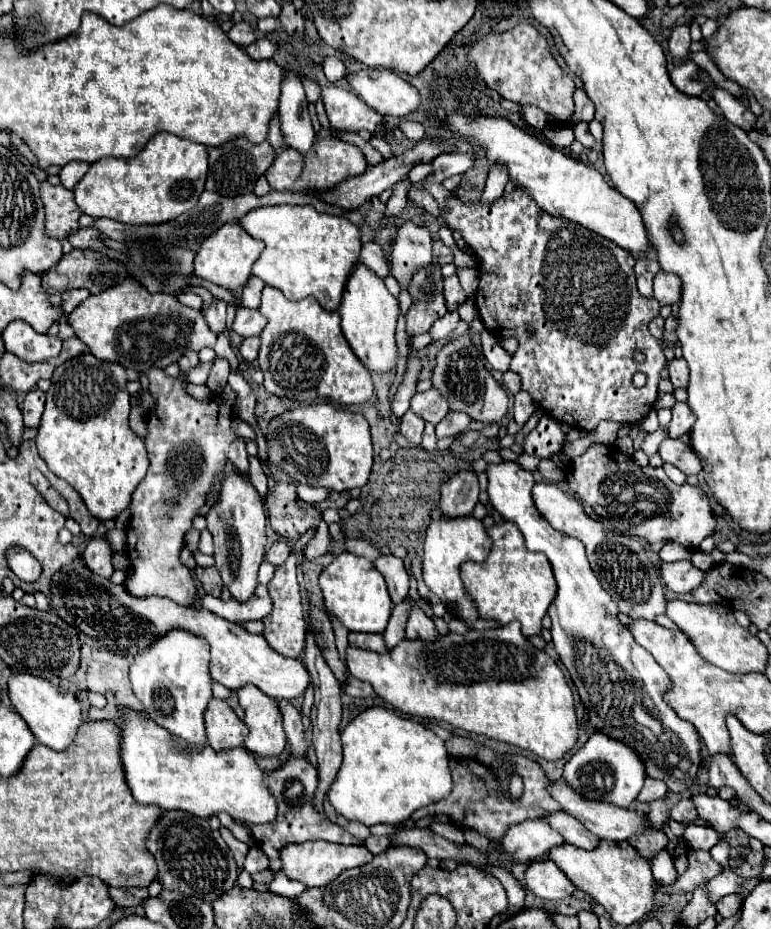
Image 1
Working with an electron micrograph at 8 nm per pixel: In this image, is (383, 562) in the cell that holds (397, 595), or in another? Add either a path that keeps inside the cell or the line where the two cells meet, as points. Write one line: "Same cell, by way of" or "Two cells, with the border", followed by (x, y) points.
Same cell, by way of (396, 595), (391, 588)

